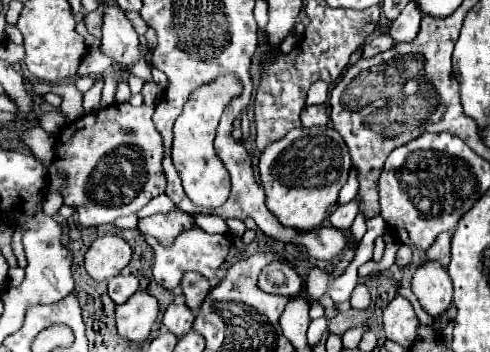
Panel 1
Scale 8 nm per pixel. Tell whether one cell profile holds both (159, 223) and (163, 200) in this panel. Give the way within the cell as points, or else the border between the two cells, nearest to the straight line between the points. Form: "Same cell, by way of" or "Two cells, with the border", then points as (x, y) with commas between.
Two cells, with the border (139, 221), (142, 220), (142, 218), (148, 218), (148, 216), (153, 216), (154, 214), (168, 214), (168, 212), (172, 212), (172, 210), (178, 209)

